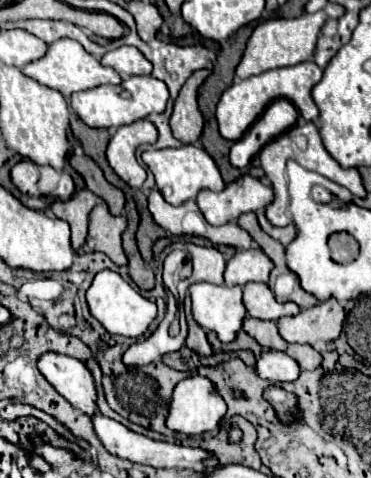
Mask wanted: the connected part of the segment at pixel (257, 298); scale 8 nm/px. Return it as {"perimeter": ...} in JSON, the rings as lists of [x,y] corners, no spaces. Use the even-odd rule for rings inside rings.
{"perimeter":[[[246,283],[244,285],[244,305],[250,317],[266,319],[266,321],[278,321],[280,317],[298,313],[296,303],[276,301],[272,289],[266,283]]]}

